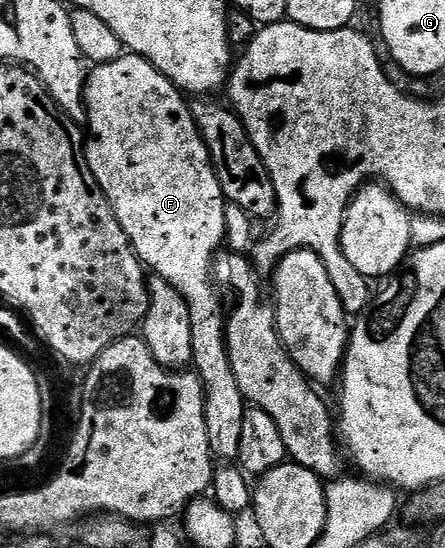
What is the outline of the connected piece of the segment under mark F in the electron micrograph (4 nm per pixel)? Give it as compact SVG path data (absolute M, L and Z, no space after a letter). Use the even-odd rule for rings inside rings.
M121 53L114 61L95 64L87 72L84 80L84 110L86 112L86 146L84 156L94 173L94 177L98 181L98 185L102 189L102 193L108 199L108 204L112 207L114 217L118 217L118 225L122 225L122 229L126 233L130 245L136 250L136 255L140 259L140 262L144 264L145 268L155 278L170 281L170 285L174 285L174 289L178 289L178 293L182 293L182 297L190 309L191 366L194 368L196 374L200 376L200 380L204 386L206 437L210 440L212 454L220 461L239 460L240 454L238 453L238 448L242 445L242 421L244 420L246 410L246 400L242 389L238 389L238 381L234 381L234 371L228 357L228 346L224 340L226 303L224 307L219 293L216 292L218 290L217 284L214 282L214 264L216 257L221 254L222 248L226 243L224 238L224 234L226 233L226 200L222 193L222 185L218 185L218 177L212 168L212 158L204 144L204 138L200 136L200 130L196 127L189 100L186 98L185 92L181 91L179 87L175 87L162 73L158 73L158 69L154 69L154 65L150 65L150 61L146 61L140 55Z

